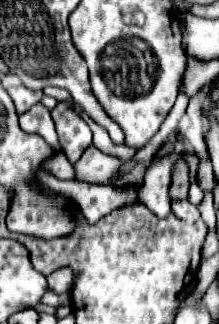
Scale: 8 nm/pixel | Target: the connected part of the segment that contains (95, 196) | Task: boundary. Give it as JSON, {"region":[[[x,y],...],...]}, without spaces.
{"region":[[[37,173],[39,179],[55,193],[69,195],[81,213],[95,223],[99,217],[111,213],[115,207],[121,207],[129,201],[133,201],[135,191],[133,189],[115,189],[109,185],[91,185],[91,183],[81,183],[81,181],[61,181],[53,175],[47,173]]]}

